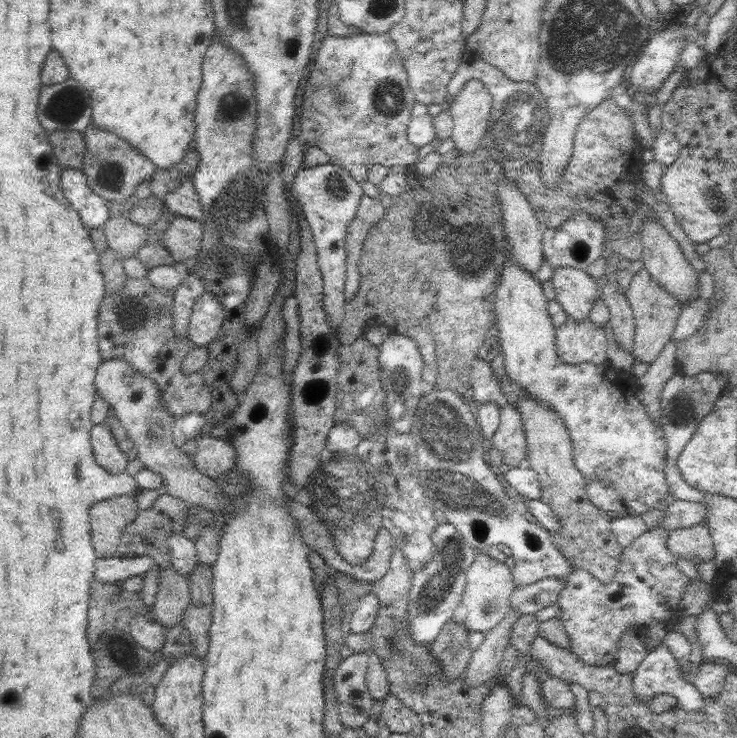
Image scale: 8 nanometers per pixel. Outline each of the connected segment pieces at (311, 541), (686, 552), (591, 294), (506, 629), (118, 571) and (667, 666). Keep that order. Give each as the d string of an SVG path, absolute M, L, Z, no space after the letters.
M295 498L295 500L289 500L289 512L291 512L293 522L295 522L297 528L299 528L299 534L301 534L301 542L303 542L303 546L305 546L305 548L313 548L313 550L317 550L317 554L325 560L325 564L327 564L329 570L335 570L335 572L339 572L339 574L351 576L353 580L361 580L361 582L367 582L367 584L373 584L375 580L379 580L379 578L385 576L387 566L389 566L389 556L391 556L391 550L393 550L393 548L391 548L391 540L393 540L393 538L391 538L389 530L385 530L385 528L381 526L379 532L377 532L377 538L375 538L375 544L373 544L373 554L369 556L369 560L367 560L363 566L359 564L359 566L351 568L351 564L345 562L345 560L337 554L329 530L327 530L321 522L317 522L317 518L315 518L313 512L311 512L309 502L303 502L303 500L297 500L297 498Z
M699 522L689 528L671 530L667 536L667 548L675 558L685 558L693 564L715 560L713 540L705 522Z
M561 266L553 270L551 284L555 290L555 300L561 304L565 314L573 320L589 320L593 304L597 300L599 284L585 270L573 270Z
M509 610L509 614L487 634L483 634L481 646L471 654L465 668L465 686L479 688L485 682L491 682L493 676L499 674L499 662L505 646L509 644L509 636L513 630L513 622L521 616L519 610Z
M113 556L109 560L95 560L95 578L117 584L131 576L145 576L155 562L149 556Z
M659 644L659 648L655 648L653 652L649 652L645 656L645 660L639 664L639 668L633 674L633 694L637 694L637 700L647 704L649 700L653 700L659 694L669 694L673 698L677 698L677 706L683 708L685 712L693 712L693 710L701 710L709 704L713 704L715 698L703 698L693 684L685 684L685 680L681 678L681 670L679 664L675 660L675 656L671 654L671 650L665 644Z

